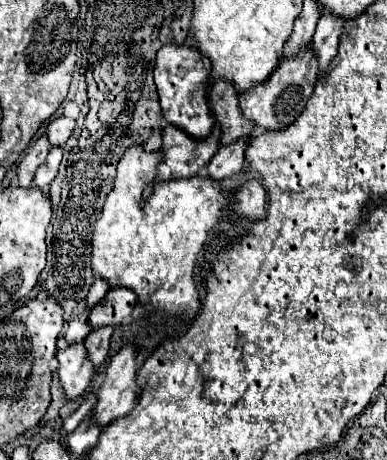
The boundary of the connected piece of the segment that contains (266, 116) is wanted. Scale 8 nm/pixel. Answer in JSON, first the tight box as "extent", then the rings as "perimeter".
{"extent":[240,45,318,131],"perimeter":[[[310,45],[292,59],[282,57],[278,69],[270,75],[270,79],[266,79],[266,83],[260,83],[258,87],[254,87],[254,91],[240,95],[242,115],[254,121],[254,125],[268,129],[268,131],[286,129],[290,123],[296,121],[296,117],[306,107],[316,85],[316,69],[318,69],[318,59],[314,57],[314,53],[310,53]]]}

